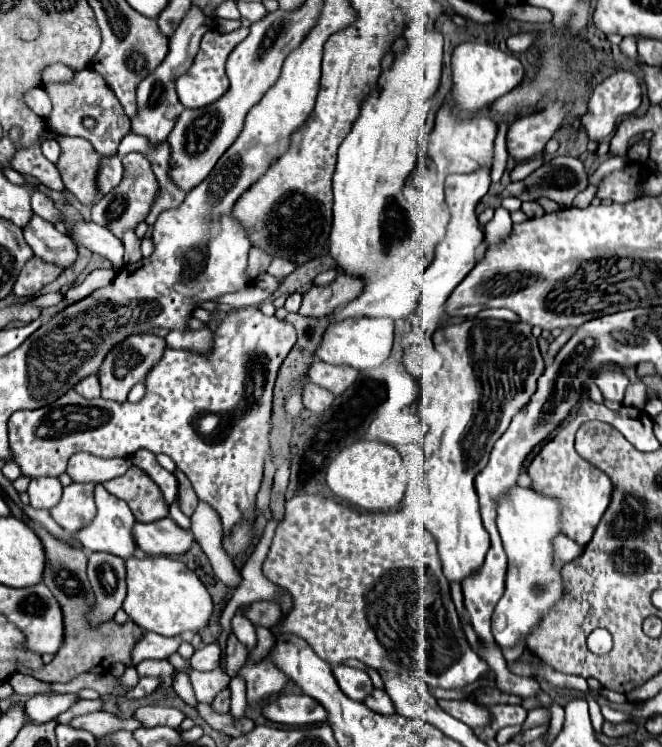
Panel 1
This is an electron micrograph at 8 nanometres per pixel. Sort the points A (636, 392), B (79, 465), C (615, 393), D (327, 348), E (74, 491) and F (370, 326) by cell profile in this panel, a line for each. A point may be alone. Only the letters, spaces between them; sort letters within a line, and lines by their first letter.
A
B
C
D F
E

